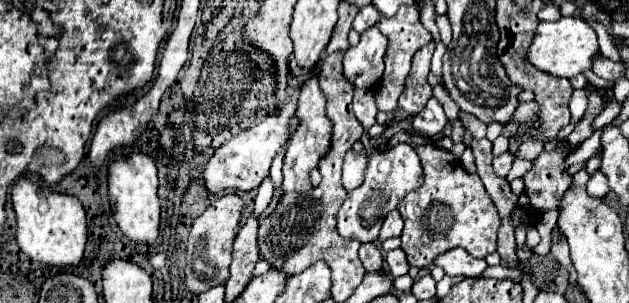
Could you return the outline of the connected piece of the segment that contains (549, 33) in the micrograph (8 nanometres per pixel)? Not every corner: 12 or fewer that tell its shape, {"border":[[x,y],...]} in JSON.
{"border":[[583,19],[539,23],[527,61],[569,79],[591,69],[597,35]]}

